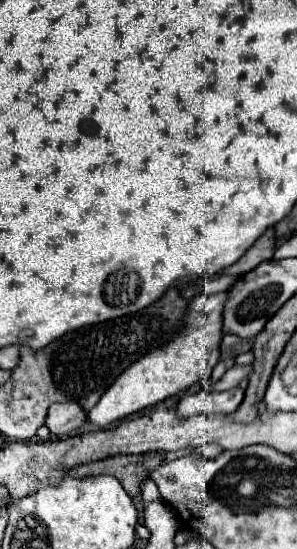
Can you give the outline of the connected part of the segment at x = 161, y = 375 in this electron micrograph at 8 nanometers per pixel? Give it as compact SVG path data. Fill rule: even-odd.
M227 292L205 294L205 296L195 298L185 316L183 332L175 340L165 344L163 348L149 352L145 358L141 358L133 366L129 366L125 370L125 374L121 374L121 378L117 378L117 382L113 382L113 386L109 386L109 390L101 396L97 406L93 406L93 410L87 412L87 422L91 422L97 428L107 428L113 422L127 418L143 408L155 406L155 404L187 390L189 386L193 386L197 382L207 382L211 378L207 374L213 370L213 366L219 360L221 310L225 306L225 298L227 298Z

